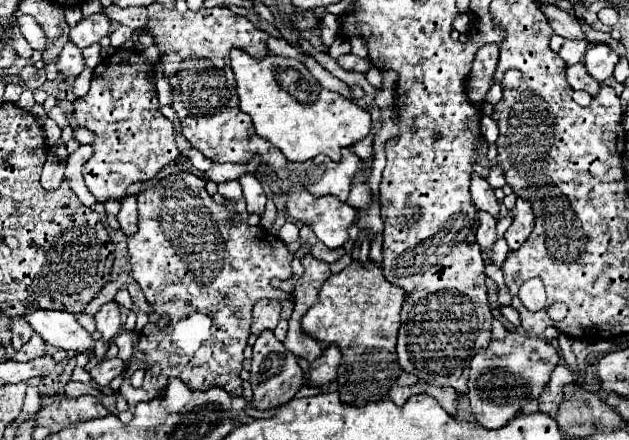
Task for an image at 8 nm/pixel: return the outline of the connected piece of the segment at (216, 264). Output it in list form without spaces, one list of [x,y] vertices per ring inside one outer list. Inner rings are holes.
[[[173,173],[157,187],[141,193],[137,201],[139,231],[127,237],[127,249],[131,275],[141,285],[145,299],[153,307],[153,313],[149,313],[149,323],[139,335],[139,351],[145,353],[145,361],[133,363],[133,367],[125,373],[119,393],[127,399],[129,407],[135,407],[141,401],[151,401],[163,395],[169,379],[177,377],[187,383],[191,391],[207,391],[211,387],[221,387],[233,397],[243,397],[243,381],[239,373],[243,349],[249,337],[253,303],[259,299],[295,299],[293,293],[271,285],[271,279],[287,281],[293,277],[293,253],[279,237],[275,237],[263,227],[249,227],[247,223],[239,223],[235,227],[233,215],[237,215],[237,205],[243,205],[243,201],[215,203],[213,197],[205,191],[205,181],[193,173]],[[161,317],[167,317],[169,321],[163,329],[157,327],[157,321]],[[137,369],[145,369],[145,379],[139,389],[131,385],[131,375]]]

